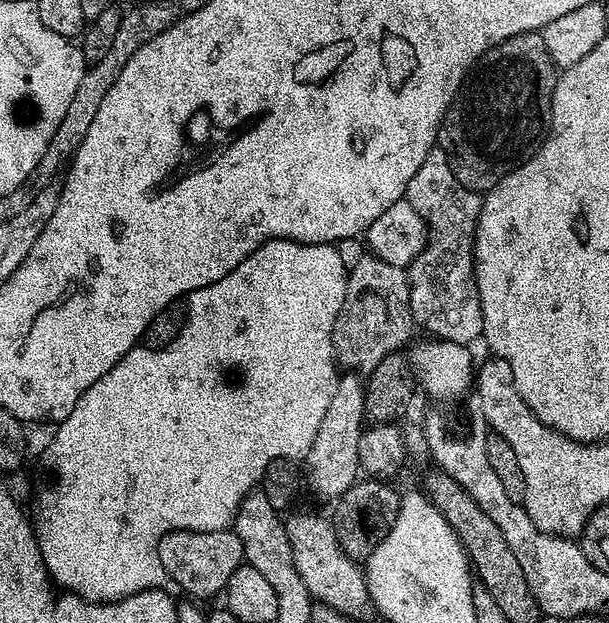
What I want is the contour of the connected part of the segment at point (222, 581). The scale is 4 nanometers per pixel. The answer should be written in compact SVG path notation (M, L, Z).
M180 528L179 530L175 530L174 532L168 532L164 538L161 539L161 546L159 549L162 557L167 558L167 567L169 570L169 578L176 582L178 589L183 593L186 592L186 597L189 598L197 598L193 596L218 596L220 597L222 593L225 591L225 587L229 585L229 579L231 578L231 574L235 574L235 570L242 564L245 559L244 554L244 544L239 540L233 530L226 530L224 532L192 532L191 530L187 530L186 528Z

